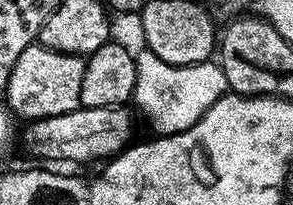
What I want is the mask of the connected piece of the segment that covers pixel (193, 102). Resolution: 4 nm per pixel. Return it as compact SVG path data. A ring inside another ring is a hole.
M146 48L139 50L135 54L137 84L133 102L152 124L156 135L177 134L189 129L209 107L228 93L225 74L214 61L175 66L160 60L151 50Z

